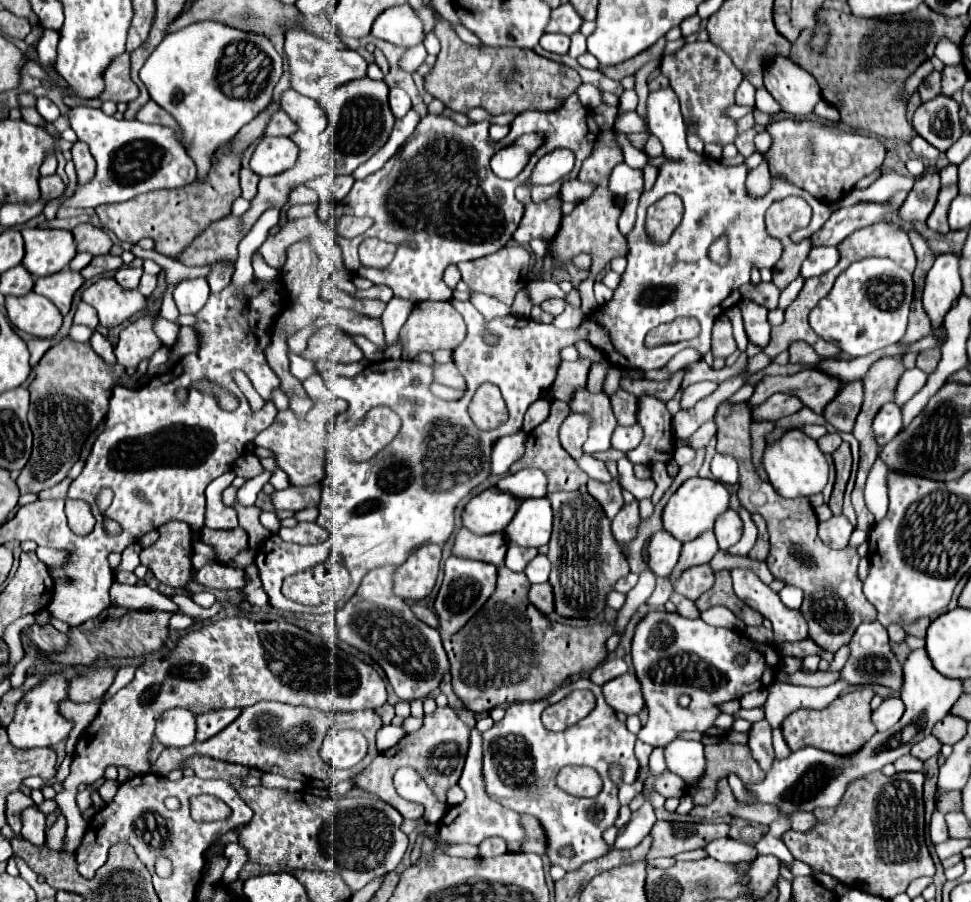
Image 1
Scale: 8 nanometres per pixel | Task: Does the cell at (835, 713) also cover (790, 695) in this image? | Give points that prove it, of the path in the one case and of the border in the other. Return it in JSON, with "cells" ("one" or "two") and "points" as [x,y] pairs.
{"cells":"two","points":[[781,729],[784,718],[794,712],[794,710],[800,708],[827,708],[838,696],[847,693],[850,688]]}

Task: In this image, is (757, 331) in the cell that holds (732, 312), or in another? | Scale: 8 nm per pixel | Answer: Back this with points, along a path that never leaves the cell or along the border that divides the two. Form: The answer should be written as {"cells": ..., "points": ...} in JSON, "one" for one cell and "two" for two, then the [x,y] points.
{"cells":"two","points":[[738,305],[740,307],[740,310],[742,311],[744,328],[749,342]]}

